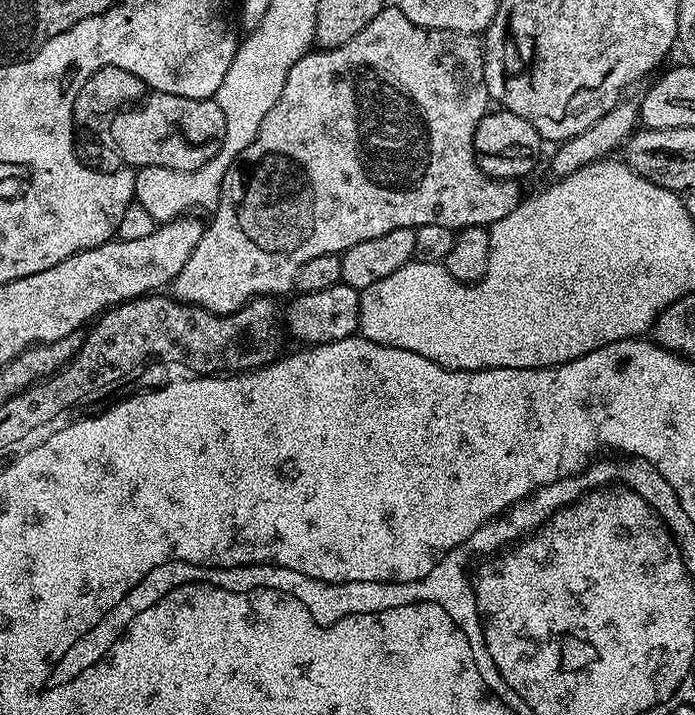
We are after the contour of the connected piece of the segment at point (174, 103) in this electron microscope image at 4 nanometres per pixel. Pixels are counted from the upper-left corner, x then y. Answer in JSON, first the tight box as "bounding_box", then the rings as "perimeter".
{"bounding_box":[111,92,226,170],"perimeter":[[[152,92],[111,117],[111,147],[133,169],[146,166],[198,170],[218,154],[226,134],[226,118],[215,99],[199,100],[178,94]]]}

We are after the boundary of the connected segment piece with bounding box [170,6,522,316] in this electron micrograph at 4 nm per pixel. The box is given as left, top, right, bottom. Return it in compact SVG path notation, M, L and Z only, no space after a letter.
M395 6L384 8L363 30L358 30L350 42L337 48L309 50L294 66L290 66L290 74L286 74L286 86L282 86L282 94L278 102L274 102L270 114L262 118L262 126L258 126L258 134L246 150L226 170L226 178L222 178L220 201L215 212L204 224L202 238L198 238L198 246L194 246L194 254L186 258L186 266L178 270L172 279L170 292L175 299L184 304L193 304L225 316L237 312L240 307L258 296L280 298L283 292L291 293L296 287L298 270L310 262L310 258L318 258L322 254L343 254L350 246L358 246L358 242L370 242L370 238L382 238L382 234L390 234L390 230L399 228L422 227L423 224L446 226L453 230L461 228L483 228L498 222L498 218L506 218L510 210L520 205L522 193L520 184L514 180L496 180L480 169L474 150L474 130L478 130L478 122L489 111L490 97L486 78L484 77L484 45L481 37L466 32L451 32L437 28L414 26L406 14Z

